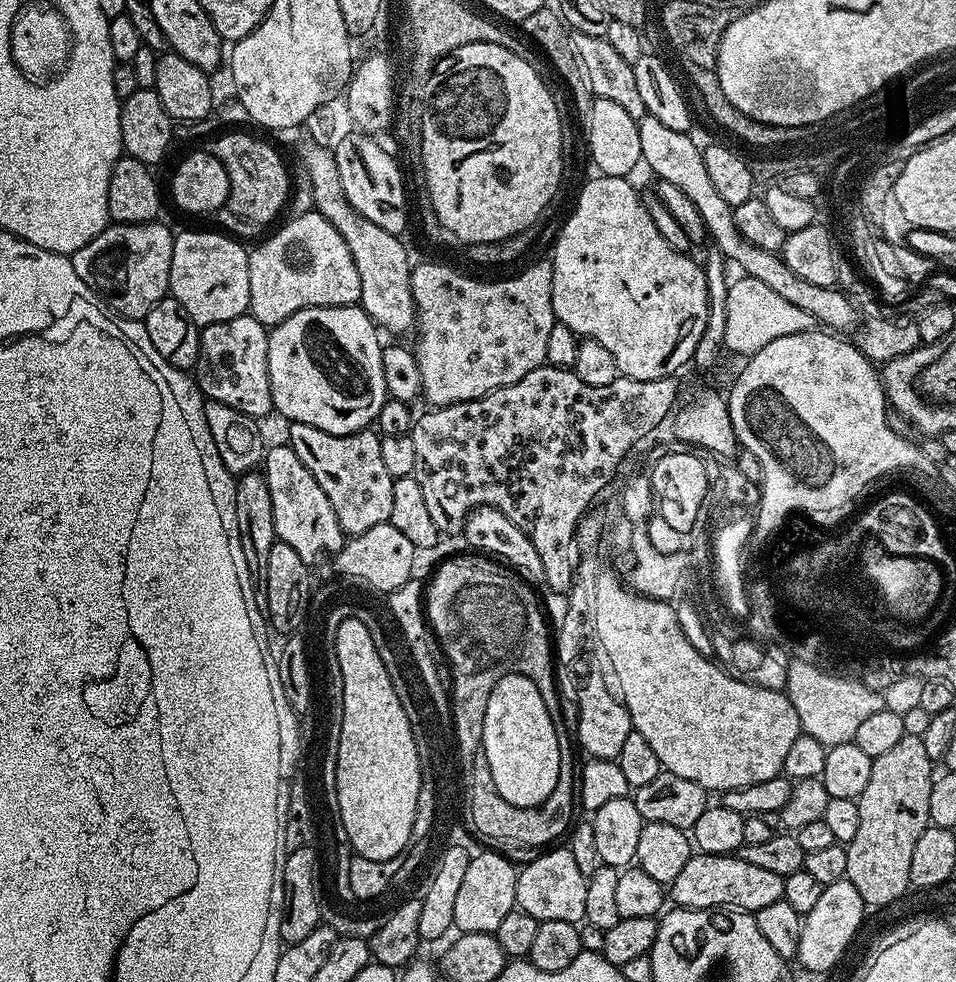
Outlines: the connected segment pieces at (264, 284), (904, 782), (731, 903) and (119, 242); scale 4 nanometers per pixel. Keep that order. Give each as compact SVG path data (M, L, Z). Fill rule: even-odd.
M318 211L292 216L248 254L250 270L250 302L248 312L265 326L281 324L290 314L303 308L325 308L356 304L362 282L358 282L358 266L346 246L346 238L326 222Z
M906 734L902 742L881 756L875 757L870 770L870 782L866 782L866 790L862 790L858 806L858 834L846 845L845 877L862 894L865 905L869 909L879 910L894 902L910 888L910 861L914 855L914 846L918 838L930 827L930 786L934 779L934 762L930 754L926 754L926 746L922 746L922 735Z
M693 854L670 885L671 903L681 908L735 908L754 914L762 910L762 906L770 906L783 899L784 877L763 866L750 866L750 862L743 861L736 854Z
M109 223L102 234L98 234L98 238L86 242L86 246L79 248L70 257L71 271L76 272L90 290L97 292L117 316L124 316L126 320L143 321L152 307L169 295L174 232L160 223Z

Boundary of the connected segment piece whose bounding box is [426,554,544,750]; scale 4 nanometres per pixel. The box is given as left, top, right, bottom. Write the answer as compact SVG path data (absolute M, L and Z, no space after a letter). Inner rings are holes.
M484 554L468 555L472 556L452 556L442 561L440 569L431 573L426 584L426 620L452 668L450 707L456 744L467 750L473 747L472 744L480 744L486 702L498 678L511 672L515 676L525 676L531 680L534 678L534 670L525 660L530 652L528 635L532 632L531 624L540 624L544 620L540 600L532 593L533 585L529 581L520 578L517 584L488 584L491 580L510 579L514 576L513 569Z

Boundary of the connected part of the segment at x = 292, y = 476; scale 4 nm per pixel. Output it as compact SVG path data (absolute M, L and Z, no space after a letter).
M281 442L273 448L271 445L264 454L262 473L269 484L277 540L286 542L286 546L293 548L298 558L310 566L315 565L319 556L331 557L342 550L346 537L338 526L334 506L330 506L330 498L322 494L322 486L314 482L314 474L302 466L302 458L294 454L291 444Z

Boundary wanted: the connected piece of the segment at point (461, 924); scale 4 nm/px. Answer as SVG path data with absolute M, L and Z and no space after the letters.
M492 850L496 852L480 852L471 857L468 861L468 865L466 866L466 875L462 881L462 886L458 889L458 895L456 901L454 901L454 928L457 933L463 934L465 932L491 932L495 934L498 930L498 925L502 923L506 919L506 914L510 914L513 908L516 907L516 877L518 875L517 865L512 865L510 861L507 860L506 857L503 856L503 851L500 850Z

